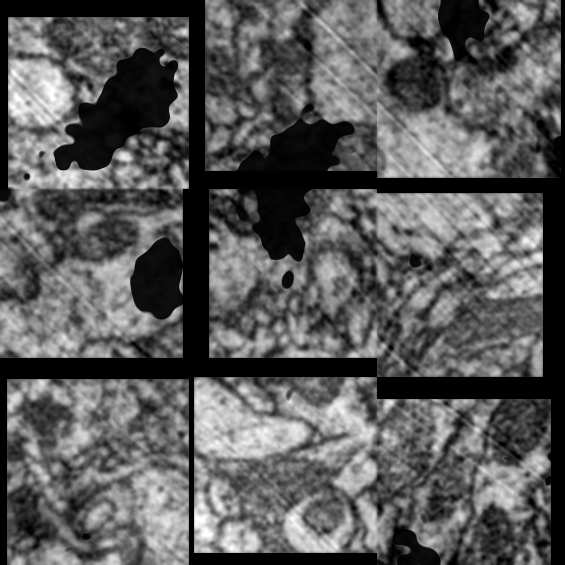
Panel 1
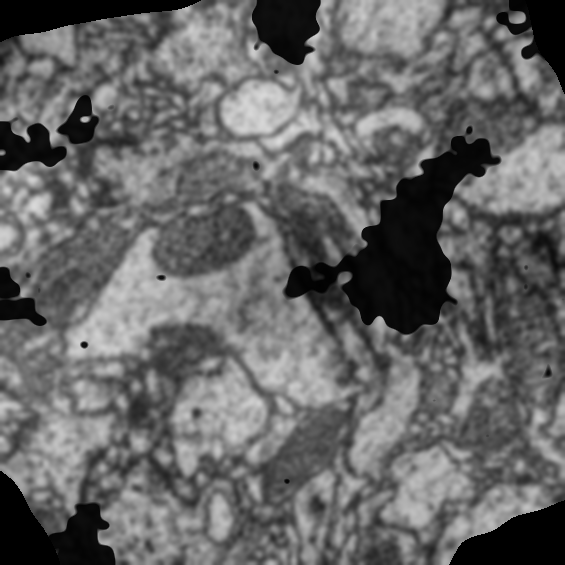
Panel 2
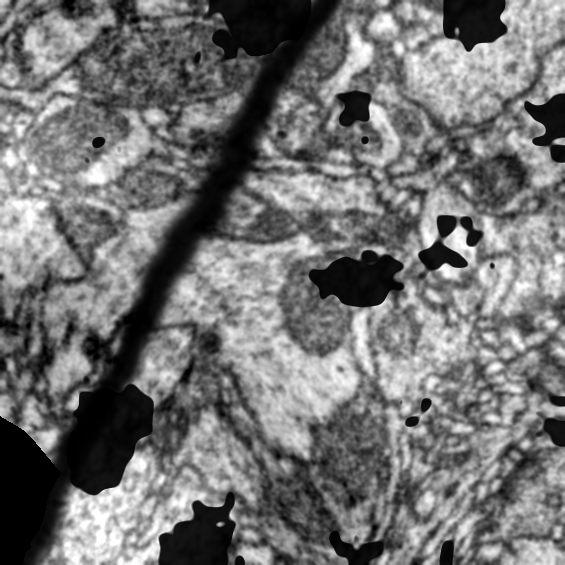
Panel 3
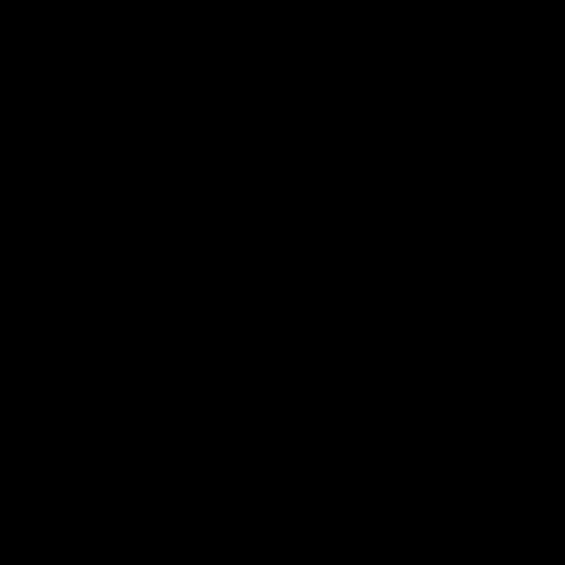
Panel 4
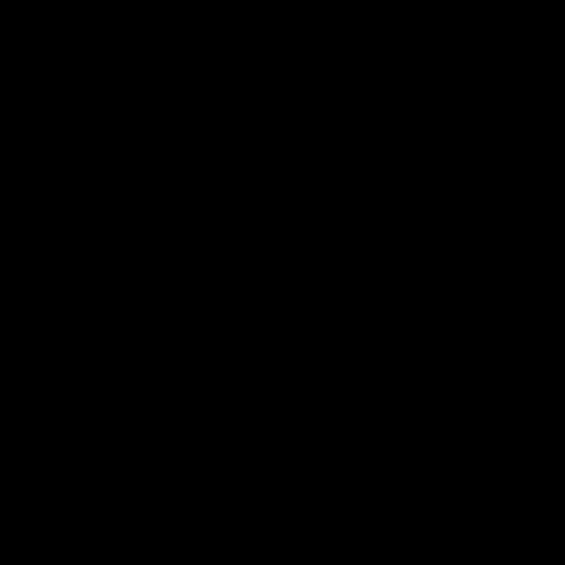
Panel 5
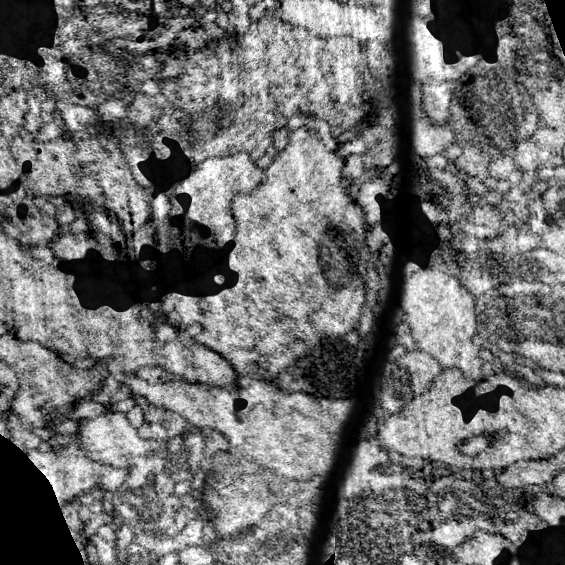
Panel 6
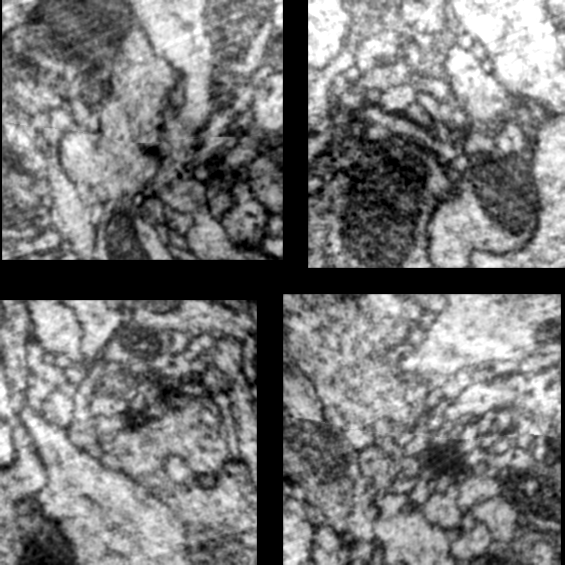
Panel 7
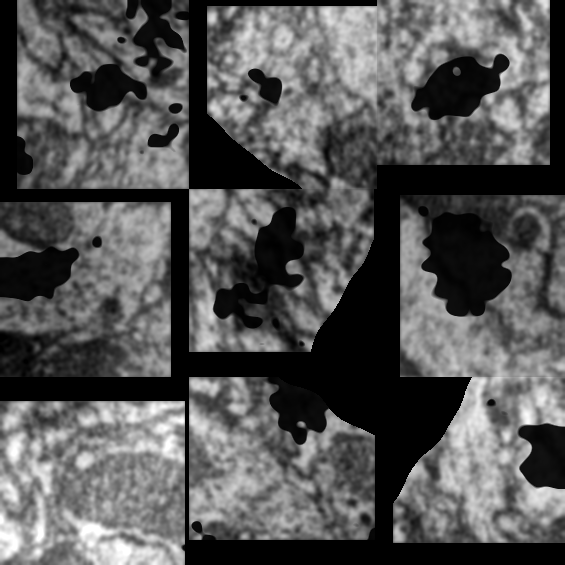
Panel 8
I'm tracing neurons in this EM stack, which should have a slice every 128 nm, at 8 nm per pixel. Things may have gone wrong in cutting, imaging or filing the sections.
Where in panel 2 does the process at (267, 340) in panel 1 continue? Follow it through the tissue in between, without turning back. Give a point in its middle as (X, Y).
(30, 94)

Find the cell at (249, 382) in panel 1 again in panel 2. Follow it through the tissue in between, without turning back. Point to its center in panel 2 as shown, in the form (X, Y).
(459, 214)

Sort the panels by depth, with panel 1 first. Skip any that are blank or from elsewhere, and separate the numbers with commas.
1, 2, 3, 6, 7, 8

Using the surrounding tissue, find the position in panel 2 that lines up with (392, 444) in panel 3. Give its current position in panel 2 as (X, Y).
(78, 234)

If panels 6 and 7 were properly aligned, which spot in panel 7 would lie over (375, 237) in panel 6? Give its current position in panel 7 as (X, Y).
(541, 370)

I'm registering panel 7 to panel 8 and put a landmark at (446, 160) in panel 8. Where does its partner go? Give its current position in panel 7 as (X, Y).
(35, 197)

